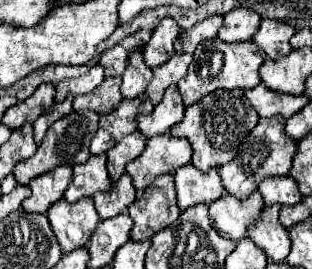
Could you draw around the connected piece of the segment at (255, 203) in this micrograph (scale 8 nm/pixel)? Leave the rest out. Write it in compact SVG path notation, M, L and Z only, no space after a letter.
M255 190L249 198L239 200L231 194L223 194L219 200L211 202L209 216L213 220L215 230L229 240L241 240L247 236L247 226L261 214L263 198L261 192Z

